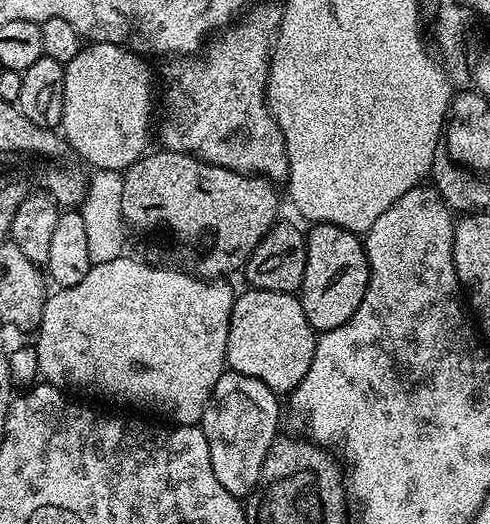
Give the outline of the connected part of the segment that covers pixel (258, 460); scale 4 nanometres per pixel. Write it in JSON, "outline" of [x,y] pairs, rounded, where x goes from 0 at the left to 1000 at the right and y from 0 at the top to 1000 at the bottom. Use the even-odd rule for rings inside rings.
{"outline":[[[455,708],[449,723],[441,723],[441,739],[416,777],[408,817],[424,838],[424,868],[433,868],[433,899],[441,899],[441,914],[449,914],[457,937],[465,937],[482,950],[508,948],[510,939],[522,929],[531,899],[539,891],[539,876],[555,845],[569,832],[567,765],[569,752],[557,750],[539,731],[531,731],[531,723],[514,716]]]}

